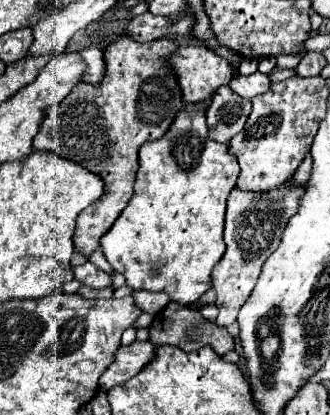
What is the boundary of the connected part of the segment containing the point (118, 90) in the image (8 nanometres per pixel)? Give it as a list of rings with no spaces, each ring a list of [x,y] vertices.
[[[128,35],[110,43],[104,51],[106,75],[102,85],[94,87],[88,83],[78,83],[72,93],[58,105],[48,109],[48,117],[44,119],[38,135],[34,137],[34,149],[38,151],[54,151],[64,159],[70,159],[88,171],[96,173],[104,181],[104,195],[90,207],[86,207],[76,221],[74,231],[74,249],[86,257],[90,257],[98,247],[104,233],[110,231],[114,221],[120,217],[122,209],[128,205],[134,193],[134,179],[138,169],[138,149],[142,143],[158,139],[170,127],[174,115],[184,107],[182,93],[178,89],[178,81],[170,67],[166,65],[166,57],[176,49],[176,43],[170,39],[158,39],[152,43],[136,43],[130,41]]]

